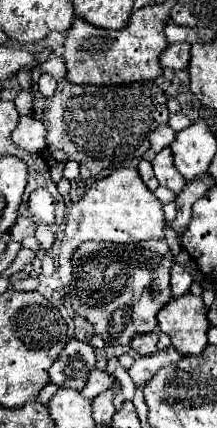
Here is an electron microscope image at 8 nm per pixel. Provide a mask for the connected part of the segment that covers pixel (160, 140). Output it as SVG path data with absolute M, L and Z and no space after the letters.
M159 125L153 133L151 133L151 149L155 153L159 153L161 149L169 147L175 141L175 131L171 131L169 125Z

